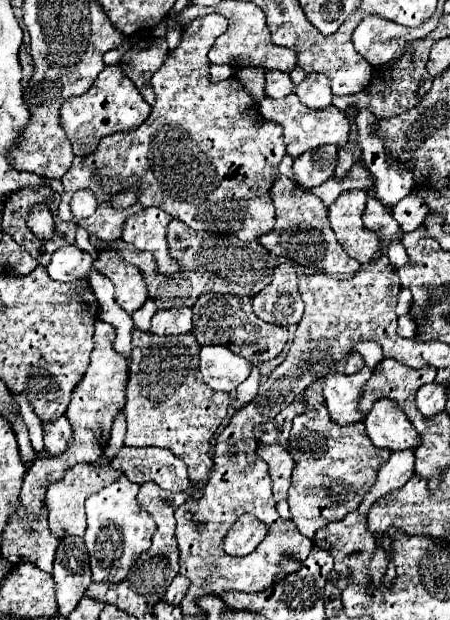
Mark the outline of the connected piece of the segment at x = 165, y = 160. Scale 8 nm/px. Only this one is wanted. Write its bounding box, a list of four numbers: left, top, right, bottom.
[59,17,285,245]

